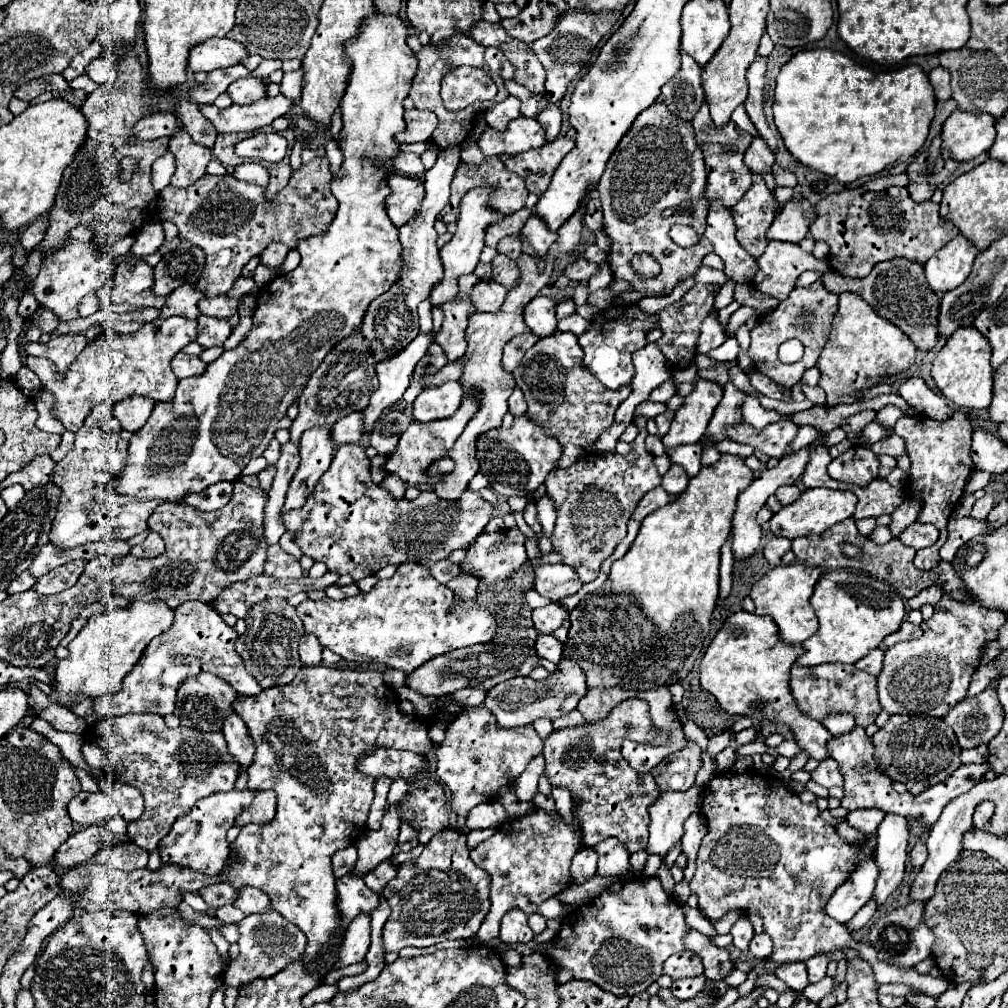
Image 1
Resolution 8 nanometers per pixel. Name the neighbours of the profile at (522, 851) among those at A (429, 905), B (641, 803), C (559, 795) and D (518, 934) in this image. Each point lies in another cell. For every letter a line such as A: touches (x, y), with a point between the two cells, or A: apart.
A: touches (488, 892)
B: touches (581, 837)
C: touches (567, 824)
D: touches (506, 912)

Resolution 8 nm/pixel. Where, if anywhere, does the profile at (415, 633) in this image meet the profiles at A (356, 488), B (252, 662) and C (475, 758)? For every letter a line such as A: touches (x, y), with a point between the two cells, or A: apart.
A: touches (410, 560)
B: touches (302, 623)
C: apart

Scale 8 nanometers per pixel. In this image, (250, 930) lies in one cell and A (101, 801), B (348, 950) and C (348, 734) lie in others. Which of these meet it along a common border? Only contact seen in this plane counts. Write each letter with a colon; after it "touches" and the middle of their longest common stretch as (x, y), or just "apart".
A: apart
B: apart
C: touches (295, 926)

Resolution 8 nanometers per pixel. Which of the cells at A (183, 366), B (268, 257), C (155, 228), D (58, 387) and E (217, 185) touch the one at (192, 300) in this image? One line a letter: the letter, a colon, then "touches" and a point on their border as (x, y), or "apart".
A: apart
B: apart
C: apart
D: touches (179, 316)
E: touches (198, 289)

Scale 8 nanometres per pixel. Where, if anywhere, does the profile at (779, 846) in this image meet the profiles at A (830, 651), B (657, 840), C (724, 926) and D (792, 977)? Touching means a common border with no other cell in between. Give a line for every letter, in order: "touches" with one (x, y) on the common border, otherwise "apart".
A: apart
B: touches (701, 798)
C: touches (727, 911)
D: touches (792, 962)

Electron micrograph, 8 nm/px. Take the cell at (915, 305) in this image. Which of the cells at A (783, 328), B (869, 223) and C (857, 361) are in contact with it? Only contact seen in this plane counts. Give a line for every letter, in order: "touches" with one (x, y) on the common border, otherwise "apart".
A: touches (827, 289)
B: touches (874, 266)
C: touches (881, 316)

